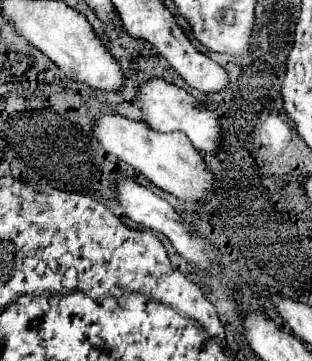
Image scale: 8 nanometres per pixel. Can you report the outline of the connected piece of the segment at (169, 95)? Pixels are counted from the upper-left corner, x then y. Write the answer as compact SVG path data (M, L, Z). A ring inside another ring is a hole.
M148 80L140 86L138 102L144 110L146 124L158 132L184 132L192 144L198 150L204 152L218 152L222 150L222 128L218 122L218 114L214 110L208 110L202 102L198 102L192 94L188 94L184 88L178 88L174 84L168 84L164 80Z

